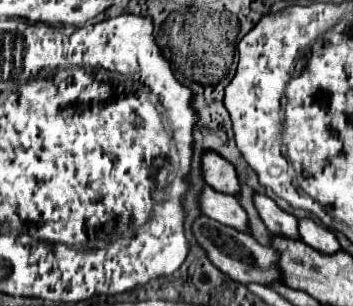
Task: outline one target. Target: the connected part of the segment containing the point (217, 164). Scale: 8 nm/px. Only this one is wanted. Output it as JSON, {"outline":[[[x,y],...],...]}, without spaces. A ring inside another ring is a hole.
{"outline":[[[207,151],[203,155],[203,175],[205,175],[205,181],[219,193],[239,195],[241,191],[235,167],[227,159],[219,157],[217,153]]]}

